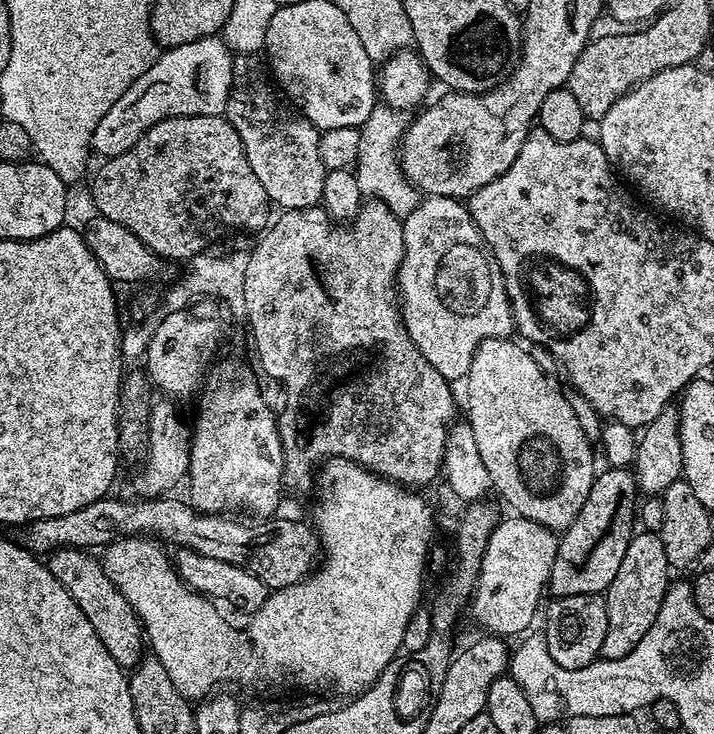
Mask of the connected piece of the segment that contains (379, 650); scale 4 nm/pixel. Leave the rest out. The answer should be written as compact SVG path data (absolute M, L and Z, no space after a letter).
M333 458L325 461L318 472L318 488L319 484L320 497L316 500L314 527L320 538L322 563L306 579L300 580L294 586L275 589L268 595L265 604L251 613L250 620L252 621L245 626L244 632L239 632L234 625L227 624L220 617L219 610L215 608L216 604L208 596L200 595L195 589L189 588L185 584L183 578L176 571L170 552L168 556L166 550L168 548L159 539L151 536L126 536L122 540L115 540L113 544L107 545L103 549L104 570L110 578L110 582L114 582L114 586L118 586L122 598L126 598L126 602L130 602L130 606L136 612L136 617L140 619L147 643L150 645L151 655L158 657L162 666L166 666L166 674L170 674L170 682L174 682L174 686L178 686L178 690L189 702L199 702L213 695L221 686L228 686L228 683L297 684L302 688L300 690L308 694L331 694L333 697L353 698L367 691L382 674L382 670L385 670L386 664L397 659L398 653L403 649L403 635L406 632L407 623L410 622L413 614L422 604L420 591L424 588L424 567L428 564L428 547L432 544L431 510L424 505L423 498L416 493L419 491L403 484L397 484L396 481L388 480L384 476L377 476L376 473L369 472L361 464L356 464L352 460Z

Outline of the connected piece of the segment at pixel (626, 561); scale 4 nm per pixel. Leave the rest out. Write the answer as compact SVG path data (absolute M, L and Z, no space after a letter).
M637 531L626 546L626 558L622 558L622 566L618 566L618 574L606 593L608 625L600 651L603 659L626 658L626 654L630 654L630 650L634 650L634 646L646 638L646 630L654 626L662 598L668 592L668 572L670 573L670 565L666 558L666 546L662 546L659 532Z

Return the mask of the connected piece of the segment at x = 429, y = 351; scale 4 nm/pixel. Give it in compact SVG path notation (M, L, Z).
M430 196L404 221L404 257L396 273L398 296L402 301L404 329L414 346L449 382L463 381L470 370L470 362L482 342L490 338L508 338L513 335L512 307L504 289L504 276L473 222L467 207L455 196Z

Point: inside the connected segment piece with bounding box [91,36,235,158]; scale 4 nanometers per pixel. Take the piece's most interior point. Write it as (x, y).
(195, 79)

